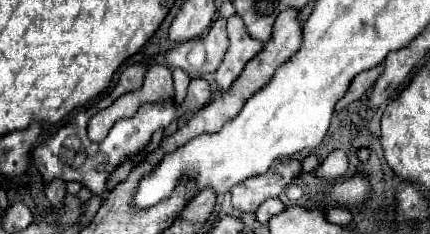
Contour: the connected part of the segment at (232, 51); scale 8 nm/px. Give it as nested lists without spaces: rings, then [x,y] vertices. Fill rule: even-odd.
[[[231,16],[227,20],[227,32],[229,32],[229,50],[219,66],[219,70],[215,72],[215,80],[223,90],[229,90],[229,86],[237,80],[237,76],[241,74],[241,70],[245,68],[245,64],[263,50],[263,42],[255,40],[249,36],[249,32],[245,30],[245,24],[239,16]]]

